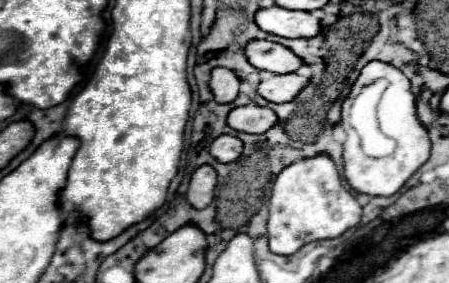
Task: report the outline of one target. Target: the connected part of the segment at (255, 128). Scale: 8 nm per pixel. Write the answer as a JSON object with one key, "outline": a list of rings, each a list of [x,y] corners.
{"outline":[[[244,105],[234,107],[228,113],[228,125],[242,133],[264,133],[276,123],[276,115],[270,107]]]}

